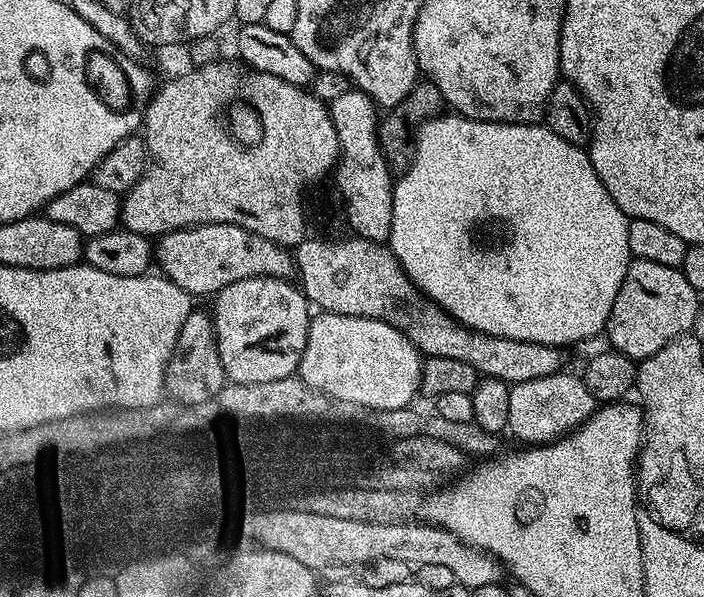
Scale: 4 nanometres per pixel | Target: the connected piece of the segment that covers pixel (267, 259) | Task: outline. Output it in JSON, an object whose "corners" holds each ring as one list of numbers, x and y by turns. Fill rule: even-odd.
{"corners":[[199,224,197,228,183,228,174,230,170,234,159,237,154,244,154,260,159,271,173,280,182,290,186,290,189,296,215,297,226,286,234,282,242,282,242,278,254,278,255,276,273,276,288,280,294,272,294,258,289,249,282,244,275,244,250,230,242,230,242,226,230,226,229,224]]}

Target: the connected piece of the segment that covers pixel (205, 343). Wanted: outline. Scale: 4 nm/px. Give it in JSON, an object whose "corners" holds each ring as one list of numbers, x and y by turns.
{"corners":[[194,310,186,318,186,322,182,322,182,330,178,330,178,342,164,371,167,395,172,395,169,397,178,404,206,404,215,401,225,383,224,367,218,354,211,315,207,311]]}

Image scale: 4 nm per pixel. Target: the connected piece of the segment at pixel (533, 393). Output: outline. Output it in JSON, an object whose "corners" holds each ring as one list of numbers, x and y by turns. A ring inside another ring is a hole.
{"corners":[[555,372,533,381,511,385,508,391,510,399,507,431,524,440,523,443,535,446,560,439,584,424,596,411,598,402,586,388,583,377,570,372]]}

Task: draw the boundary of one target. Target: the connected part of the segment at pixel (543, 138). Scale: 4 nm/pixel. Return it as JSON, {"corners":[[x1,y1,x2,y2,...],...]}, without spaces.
{"corners":[[441,114,433,120,427,120,417,132,414,162,395,181,392,193,394,218,386,241,387,247,398,258,402,270,409,273,421,289,426,290,427,299,433,300,445,312,451,312,453,318,467,328,491,336,549,344,555,348,580,344,599,332,601,335,607,329,614,298,618,298,618,286,622,286,628,261,633,259,628,237,630,218,622,210,618,210,614,198,606,194,602,178,594,174,594,166,581,145,566,142,566,138,558,138,558,134,551,132,543,123,495,124,471,120,459,114]]}

